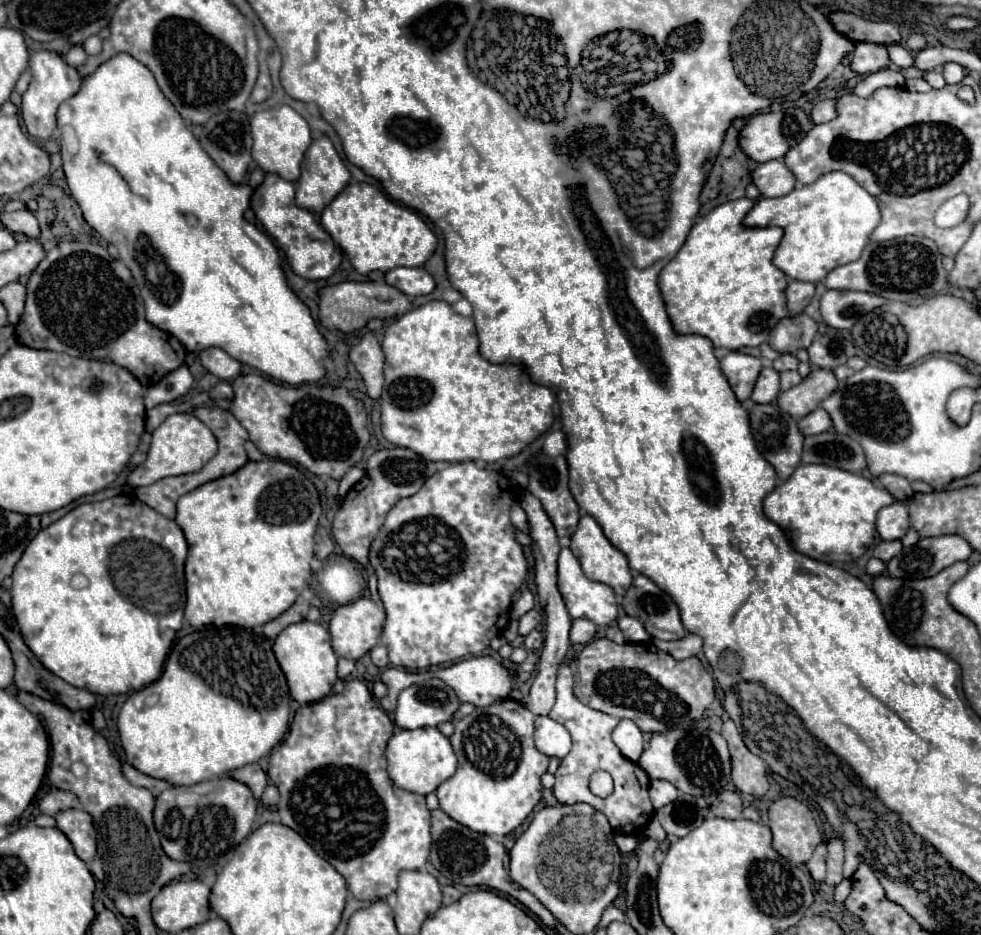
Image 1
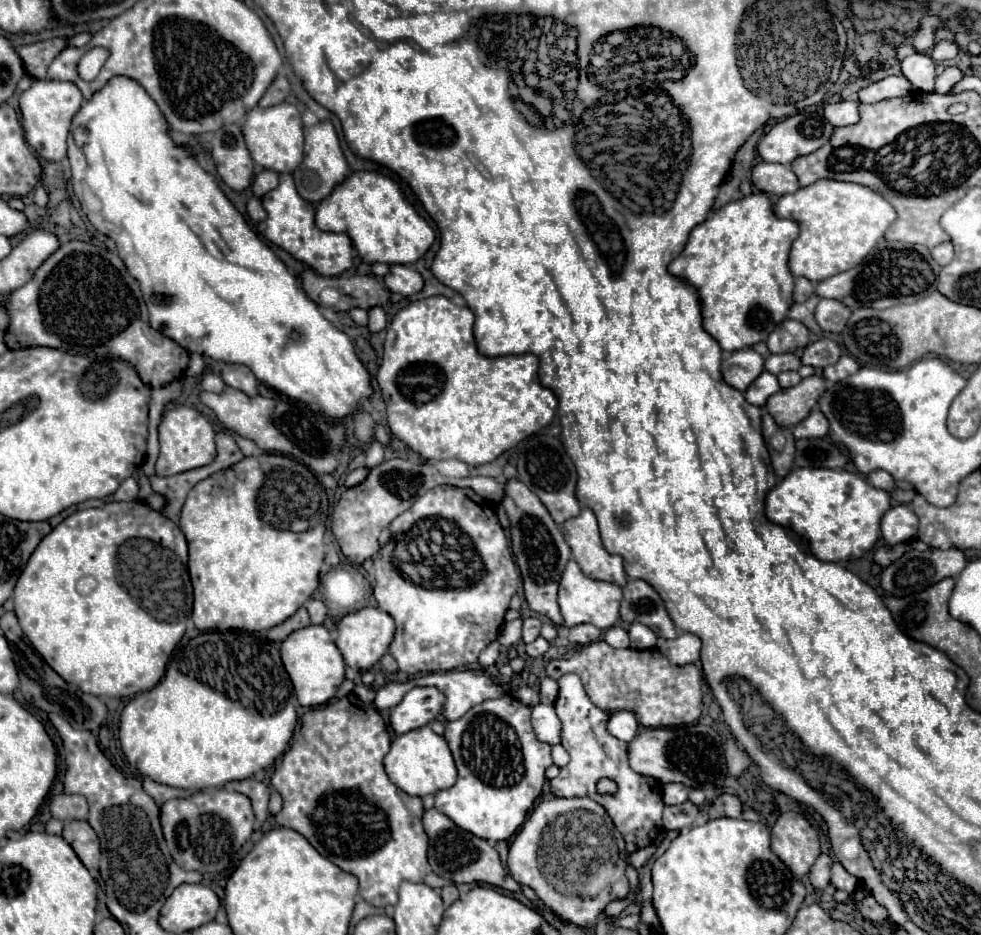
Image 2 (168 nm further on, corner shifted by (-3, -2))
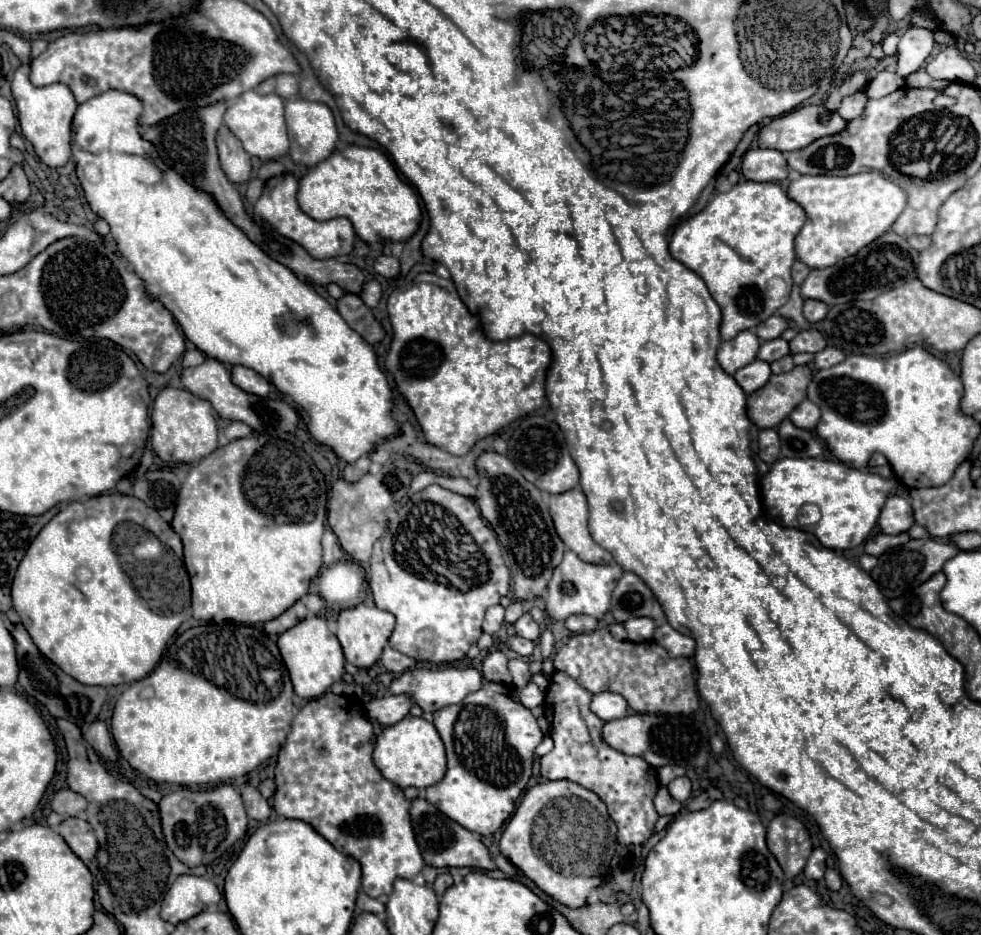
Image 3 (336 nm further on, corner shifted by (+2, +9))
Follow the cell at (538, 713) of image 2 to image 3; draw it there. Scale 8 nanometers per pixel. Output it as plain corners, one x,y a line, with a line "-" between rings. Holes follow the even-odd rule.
527,683
523,689
519,689
519,697
521,697
521,703
527,707
527,709
535,709
539,705
543,705
543,691
535,685
535,683

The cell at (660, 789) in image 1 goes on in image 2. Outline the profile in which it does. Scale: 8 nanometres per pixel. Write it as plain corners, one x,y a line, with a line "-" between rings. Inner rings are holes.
682,784
664,786
664,804
684,804
688,800
688,788

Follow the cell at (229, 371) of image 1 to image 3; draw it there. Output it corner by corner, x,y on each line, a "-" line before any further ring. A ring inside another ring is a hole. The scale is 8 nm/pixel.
243,365
231,367
231,379
233,383
237,383
237,387
241,387
247,393
253,393
259,397
267,397
269,393
269,381
249,367
243,367

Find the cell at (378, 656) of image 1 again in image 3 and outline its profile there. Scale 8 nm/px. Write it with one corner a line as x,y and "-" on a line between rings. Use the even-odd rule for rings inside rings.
387,645
387,647
383,649
383,653
381,653
381,663
383,663
391,673
403,673
403,671
407,671
409,667
415,665
413,659
409,659
407,655
391,649
389,645

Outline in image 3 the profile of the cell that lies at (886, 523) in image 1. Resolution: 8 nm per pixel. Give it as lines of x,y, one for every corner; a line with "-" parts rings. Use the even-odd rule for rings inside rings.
891,495
879,515
879,527
883,533
889,535
897,535
897,533
905,533
911,529
911,525
915,523
913,519
913,507
909,503
909,499
905,495

